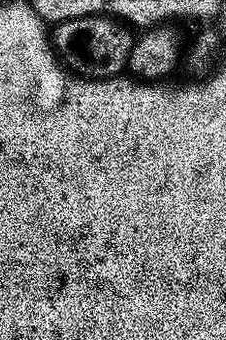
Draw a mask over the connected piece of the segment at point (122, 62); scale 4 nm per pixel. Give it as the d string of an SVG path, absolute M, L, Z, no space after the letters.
M84 16L60 21L54 27L51 39L58 53L78 75L88 76L90 79L105 79L124 73L135 36L122 21L114 17Z

